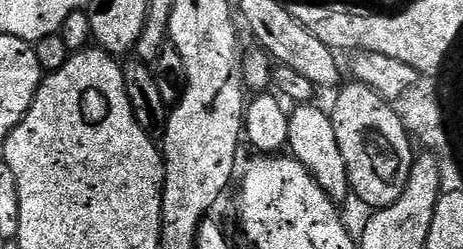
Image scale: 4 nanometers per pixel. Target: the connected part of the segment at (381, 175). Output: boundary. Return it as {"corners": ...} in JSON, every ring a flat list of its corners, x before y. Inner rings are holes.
{"corners":[[347,83,336,92,337,100,331,106,335,141,339,141,339,153,343,153,347,165,352,194,358,195,369,209,380,209,399,201,413,167,414,144,390,100,362,83]]}

